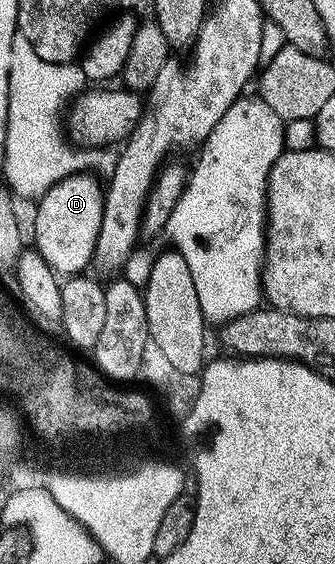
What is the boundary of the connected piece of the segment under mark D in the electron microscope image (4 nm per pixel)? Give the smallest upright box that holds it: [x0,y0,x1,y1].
[33,174,104,278]

